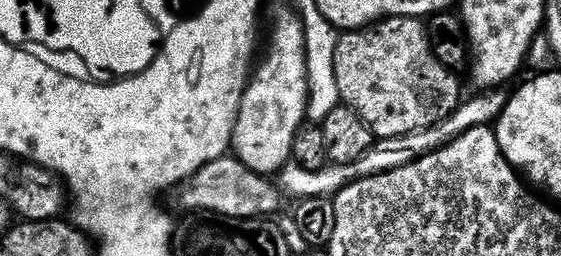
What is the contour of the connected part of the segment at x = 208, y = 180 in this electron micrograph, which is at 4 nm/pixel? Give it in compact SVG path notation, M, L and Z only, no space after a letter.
M223 155L212 162L207 162L190 179L185 180L177 190L179 201L192 211L207 211L226 216L259 218L271 216L284 201L281 192L269 178L257 174L242 165L240 159L232 155Z

